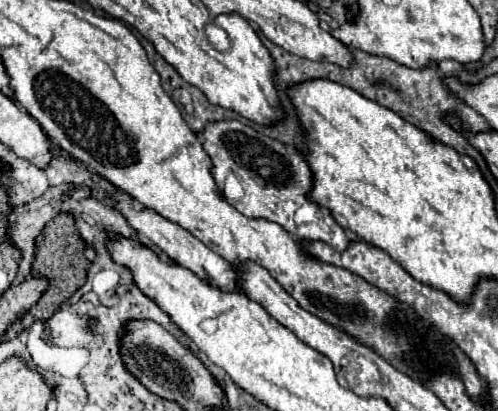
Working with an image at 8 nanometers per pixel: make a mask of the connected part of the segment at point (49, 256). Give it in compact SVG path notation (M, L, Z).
M60 213L56 219L52 219L44 227L44 231L36 237L36 253L34 253L30 273L32 273L32 277L46 279L50 285L42 293L38 303L30 309L34 319L48 321L56 313L58 303L68 299L78 287L82 287L82 283L86 281L86 269L88 269L88 259L86 259L84 251L86 251L86 245L80 239L78 229L74 227L74 219L72 219L72 215L66 215L66 213Z

